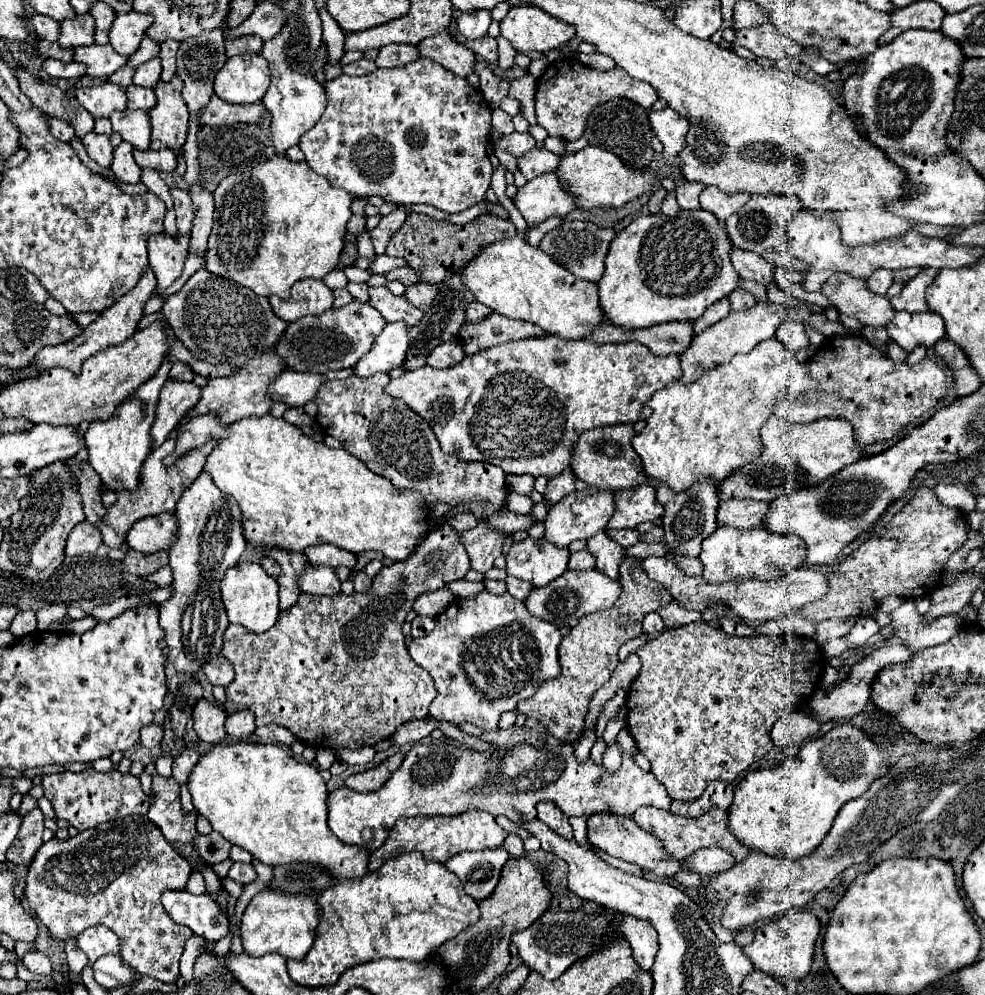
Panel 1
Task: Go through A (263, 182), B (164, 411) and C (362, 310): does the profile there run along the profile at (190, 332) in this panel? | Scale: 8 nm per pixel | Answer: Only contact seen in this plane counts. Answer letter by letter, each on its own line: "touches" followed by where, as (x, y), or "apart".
A: touches (236, 282)
B: apart
C: touches (280, 335)

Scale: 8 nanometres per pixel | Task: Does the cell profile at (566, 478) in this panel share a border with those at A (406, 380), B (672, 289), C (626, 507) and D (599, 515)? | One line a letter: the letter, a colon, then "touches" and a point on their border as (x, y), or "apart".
A: touches (559, 473)
B: apart
C: apart
D: touches (563, 497)

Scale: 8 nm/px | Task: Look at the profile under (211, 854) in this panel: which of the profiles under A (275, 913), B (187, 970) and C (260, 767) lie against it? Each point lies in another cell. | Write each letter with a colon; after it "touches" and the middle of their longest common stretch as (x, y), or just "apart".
A: apart
B: apart
C: touches (223, 837)

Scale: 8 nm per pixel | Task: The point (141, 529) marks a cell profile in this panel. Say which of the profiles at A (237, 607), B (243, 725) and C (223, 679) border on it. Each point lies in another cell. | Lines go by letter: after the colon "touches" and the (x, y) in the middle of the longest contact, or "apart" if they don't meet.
A: apart
B: apart
C: apart

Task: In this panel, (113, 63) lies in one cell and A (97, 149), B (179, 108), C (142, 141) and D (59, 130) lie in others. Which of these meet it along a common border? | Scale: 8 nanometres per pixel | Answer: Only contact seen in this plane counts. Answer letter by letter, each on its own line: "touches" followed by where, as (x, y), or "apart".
A: apart
B: apart
C: apart
D: apart

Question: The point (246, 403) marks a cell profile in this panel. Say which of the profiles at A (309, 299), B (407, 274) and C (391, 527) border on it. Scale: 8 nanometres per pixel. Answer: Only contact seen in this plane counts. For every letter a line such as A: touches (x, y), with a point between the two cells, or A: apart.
A: apart
B: apart
C: touches (227, 423)

